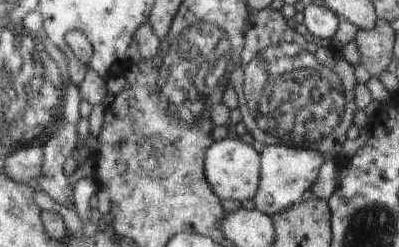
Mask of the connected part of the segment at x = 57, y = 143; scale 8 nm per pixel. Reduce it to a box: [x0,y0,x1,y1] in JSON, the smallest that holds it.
[38,82,84,209]

